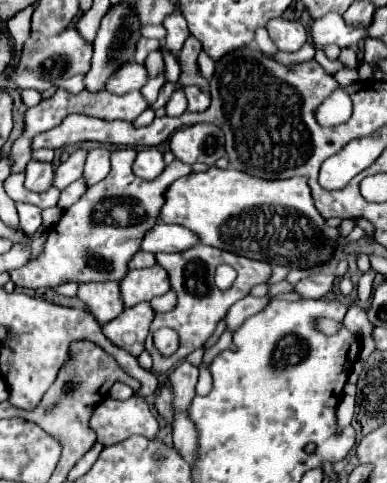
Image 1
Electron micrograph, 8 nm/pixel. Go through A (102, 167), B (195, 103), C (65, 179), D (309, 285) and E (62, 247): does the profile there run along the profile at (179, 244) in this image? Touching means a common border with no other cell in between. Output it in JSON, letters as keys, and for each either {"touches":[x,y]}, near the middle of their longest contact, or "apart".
{"A":"apart","B":"apart","C":"apart","D":"apart","E":{"touches":[144,234]}}

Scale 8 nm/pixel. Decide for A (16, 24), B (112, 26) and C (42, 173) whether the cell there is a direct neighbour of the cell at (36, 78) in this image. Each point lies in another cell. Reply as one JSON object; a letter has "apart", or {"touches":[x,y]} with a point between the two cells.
{"A":{"touches":[21,50]},"B":{"touches":[90,58]},"C":"apart"}

